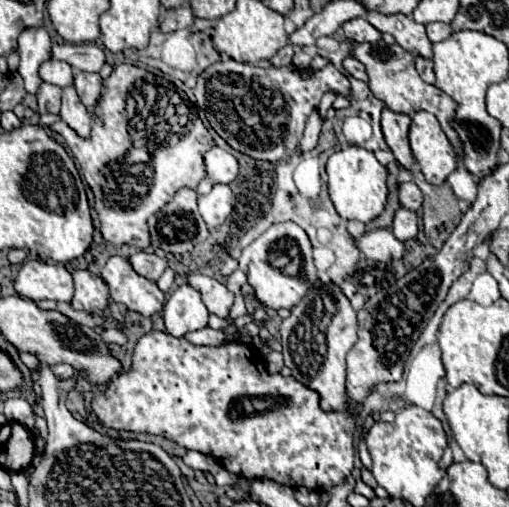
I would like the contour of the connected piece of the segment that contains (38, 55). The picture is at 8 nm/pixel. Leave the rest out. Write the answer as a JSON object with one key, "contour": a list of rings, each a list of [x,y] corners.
{"contour":[[[27,27],[19,35],[19,55],[21,65],[19,73],[25,81],[25,89],[29,93],[35,93],[41,85],[39,77],[39,65],[51,57],[51,39],[45,27]]]}

